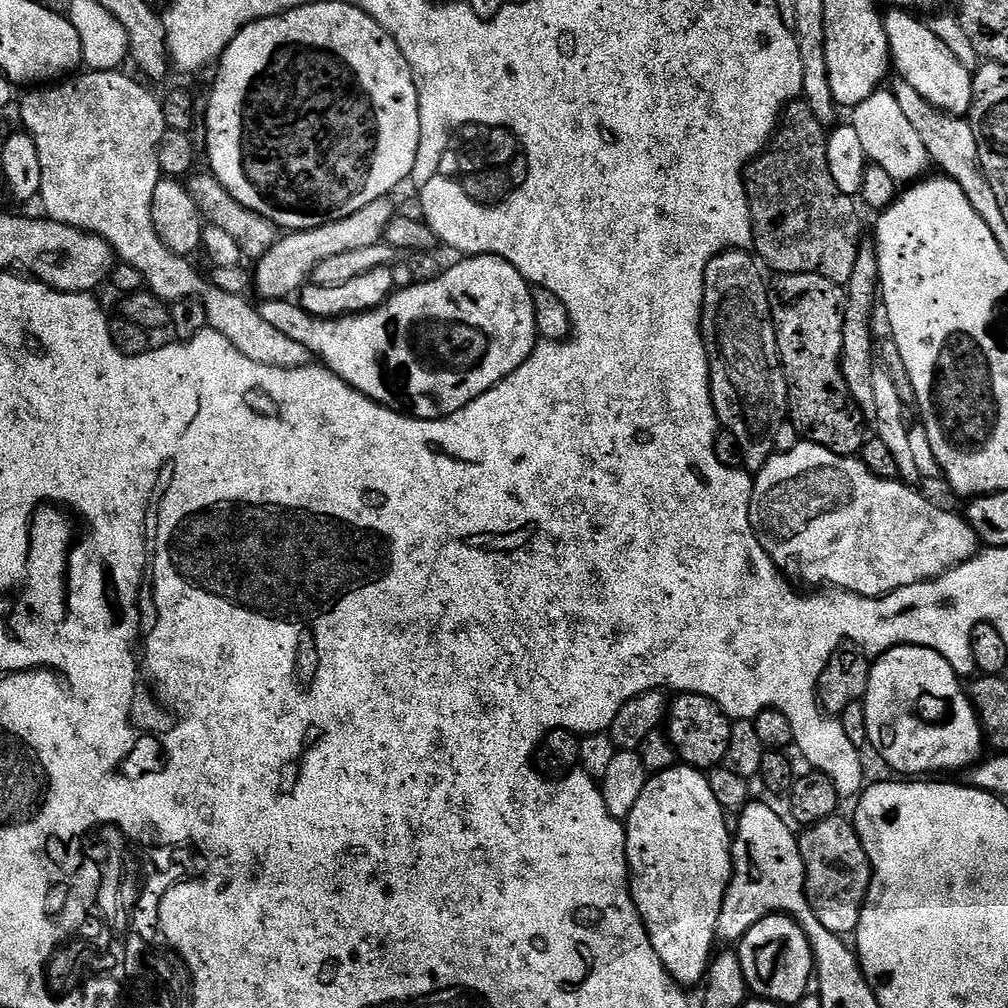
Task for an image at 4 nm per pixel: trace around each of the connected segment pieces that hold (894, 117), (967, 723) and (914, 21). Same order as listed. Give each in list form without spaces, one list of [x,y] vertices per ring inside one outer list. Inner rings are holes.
[[[877,90],[870,94],[870,98],[866,98],[858,107],[851,109],[850,116],[852,129],[858,133],[862,150],[866,150],[869,161],[886,170],[890,178],[897,182],[912,182],[927,173],[924,171],[930,168],[930,161],[926,145],[922,142],[918,130],[914,130],[913,124],[907,120],[906,114],[902,114],[892,91]]]
[[[900,644],[875,657],[870,667],[870,678],[862,701],[865,710],[868,744],[890,767],[904,778],[924,778],[927,772],[967,770],[981,759],[986,748],[986,737],[968,697],[962,677],[938,654],[917,644]]]
[[[894,8],[890,11],[885,11],[884,17],[884,29],[886,30],[887,34],[887,42],[888,42],[888,49],[889,49],[889,57],[891,65],[893,66],[893,69],[896,68],[896,73],[899,76],[899,79],[906,81],[906,83],[910,86],[914,87],[914,90],[918,91],[918,94],[922,95],[922,98],[926,98],[926,102],[930,102],[930,106],[934,106],[938,110],[942,110],[943,112],[949,112],[951,116],[959,116],[961,118],[967,117],[968,111],[970,110],[970,106],[972,105],[972,78],[973,73],[970,71],[969,68],[966,66],[962,66],[962,62],[958,62],[958,58],[954,58],[954,54],[950,54],[950,50],[946,46],[944,42],[939,40],[936,35],[932,32],[931,27],[925,22],[920,22],[916,17],[917,15],[914,15],[913,13],[910,13],[907,9],[904,8]]]

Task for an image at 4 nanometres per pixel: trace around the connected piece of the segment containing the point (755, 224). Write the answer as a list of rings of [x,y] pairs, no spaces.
[[[800,102],[785,108],[782,124],[783,127],[772,137],[772,143],[744,169],[744,189],[752,215],[752,248],[765,265],[768,263],[773,268],[773,273],[818,274],[822,278],[830,278],[830,282],[835,284],[847,285],[850,274],[854,274],[854,262],[862,243],[857,201],[842,194],[834,183],[828,165],[825,125],[817,122],[807,104]]]

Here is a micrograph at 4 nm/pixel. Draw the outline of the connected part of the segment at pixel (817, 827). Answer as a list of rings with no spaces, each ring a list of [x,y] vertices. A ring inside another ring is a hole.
[[[837,814],[826,818],[817,824],[809,824],[799,833],[800,853],[804,863],[804,892],[808,895],[808,905],[812,912],[830,930],[830,934],[841,938],[859,933],[860,919],[864,903],[870,890],[872,881],[872,863],[866,854],[866,850],[860,841],[860,835],[856,833],[856,825],[851,819],[843,820],[843,815]]]

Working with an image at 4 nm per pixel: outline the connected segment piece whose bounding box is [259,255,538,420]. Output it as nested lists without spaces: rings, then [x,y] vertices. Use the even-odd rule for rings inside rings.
[[[469,256],[455,264],[450,270],[446,270],[446,274],[434,278],[434,282],[422,282],[421,284],[412,282],[409,285],[409,288],[404,288],[401,292],[400,289],[393,291],[392,295],[376,308],[371,308],[368,312],[358,312],[354,316],[334,316],[327,320],[321,316],[310,314],[301,308],[299,303],[293,302],[291,299],[263,301],[259,305],[259,310],[262,318],[270,326],[282,330],[282,334],[294,338],[294,342],[302,342],[302,346],[306,346],[306,350],[315,359],[316,356],[320,359],[317,361],[323,367],[328,368],[338,378],[345,380],[351,388],[358,390],[363,396],[370,397],[375,404],[383,404],[384,407],[412,416],[415,420],[440,420],[444,416],[462,410],[462,406],[474,402],[474,398],[486,394],[486,390],[498,386],[498,382],[502,382],[510,374],[514,374],[514,370],[518,370],[518,366],[522,366],[522,362],[526,362],[526,358],[530,358],[530,354],[536,348],[538,333],[534,318],[534,302],[532,301],[533,289],[524,276],[518,274],[516,267],[500,256]]]

